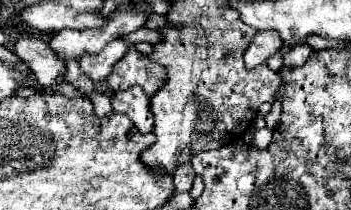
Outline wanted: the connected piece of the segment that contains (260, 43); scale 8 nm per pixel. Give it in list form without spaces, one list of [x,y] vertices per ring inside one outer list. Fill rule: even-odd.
[[[259,31],[245,51],[245,65],[255,67],[265,63],[269,55],[273,55],[281,45],[283,41],[279,39],[277,31]]]

